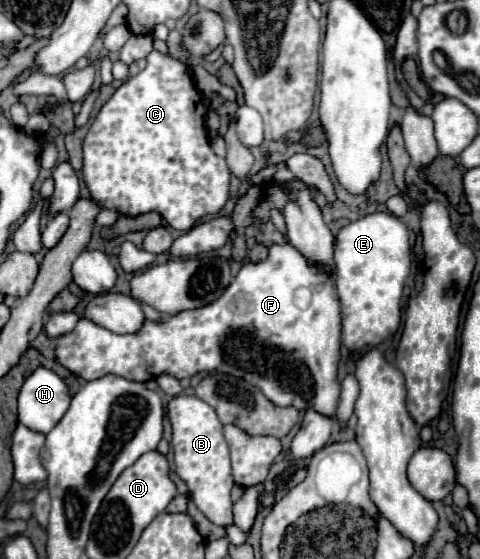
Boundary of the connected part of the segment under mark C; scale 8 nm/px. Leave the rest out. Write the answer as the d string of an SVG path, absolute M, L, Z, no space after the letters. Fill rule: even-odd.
M152 51L146 61L146 69L122 83L90 125L84 139L82 175L94 203L126 217L156 211L168 227L186 233L204 215L216 215L222 211L230 197L230 169L226 159L218 157L210 147L204 127L208 107L192 83L190 69L182 61L158 51Z

